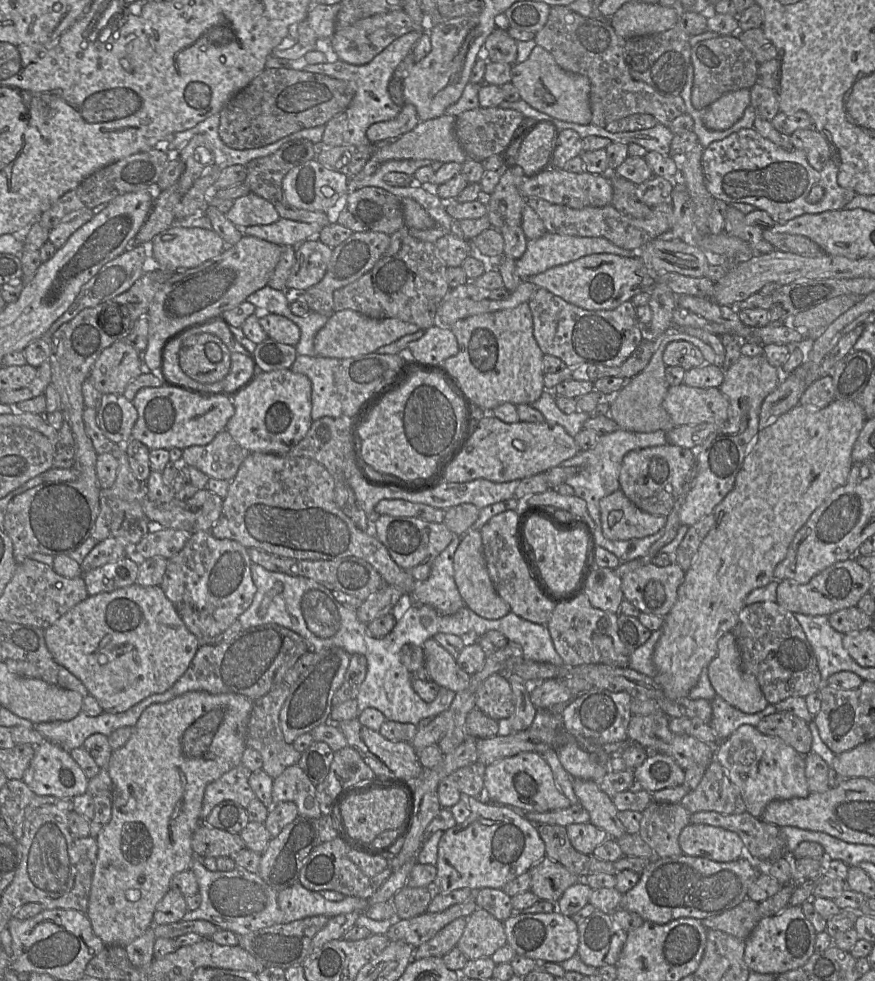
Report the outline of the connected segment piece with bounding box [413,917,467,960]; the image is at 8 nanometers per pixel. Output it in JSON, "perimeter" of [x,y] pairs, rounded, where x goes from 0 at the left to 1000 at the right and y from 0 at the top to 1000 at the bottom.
{"perimeter":[[[525,935],[507,944],[491,958],[475,966],[472,978],[483,978],[491,976],[506,977],[526,958],[531,944],[534,935]]]}

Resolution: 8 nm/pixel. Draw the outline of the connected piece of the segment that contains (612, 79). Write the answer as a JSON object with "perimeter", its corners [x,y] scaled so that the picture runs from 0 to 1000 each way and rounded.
{"perimeter":[[[630,6],[624,24],[610,40],[614,46],[631,55],[641,69],[673,80],[674,126],[691,130],[694,126],[723,116],[743,116],[753,126],[765,129],[773,119],[785,115],[777,97],[758,98],[737,84],[722,80],[713,58],[715,40],[703,33],[697,19],[686,21],[665,16],[649,6]]]}

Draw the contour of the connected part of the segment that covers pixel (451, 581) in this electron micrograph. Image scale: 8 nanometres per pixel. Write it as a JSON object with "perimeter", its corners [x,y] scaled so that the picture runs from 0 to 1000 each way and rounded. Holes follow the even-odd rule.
{"perimeter":[[[534,542],[519,546],[495,572],[490,588],[477,593],[469,606],[462,606],[457,610],[449,622],[456,625],[453,637],[438,650],[425,648],[419,637],[410,633],[407,621],[386,614],[369,596],[351,588],[307,582],[293,574],[287,575],[286,581],[294,602],[287,617],[272,632],[279,642],[301,636],[317,636],[329,640],[349,651],[353,663],[387,660],[399,668],[415,668],[419,673],[419,685],[406,712],[409,729],[418,722],[429,722],[441,734],[473,739],[478,739],[485,732],[497,731],[511,725],[521,705],[503,701],[494,716],[483,715],[471,700],[472,687],[462,680],[457,672],[457,664],[463,656],[483,659],[488,651],[495,650],[498,646],[519,646],[535,652],[545,652],[555,662],[558,669],[558,656],[562,655],[553,647],[559,642],[567,642],[577,647],[582,654],[597,660],[599,673],[645,678],[633,661],[625,637],[606,634],[585,623],[567,632],[554,631],[531,617],[520,594],[518,570],[525,554],[533,544]],[[315,593],[323,595],[323,602],[310,611],[304,626],[297,629],[295,621],[299,612]],[[487,628],[493,630],[489,639],[481,636],[481,630]]]}

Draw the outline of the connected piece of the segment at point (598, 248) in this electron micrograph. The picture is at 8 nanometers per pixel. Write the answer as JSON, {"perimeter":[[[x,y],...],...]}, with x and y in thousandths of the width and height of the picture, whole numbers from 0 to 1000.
{"perimeter":[[[625,236],[615,244],[603,244],[601,255],[598,261],[589,266],[589,275],[597,285],[622,277],[623,275],[647,269],[675,259],[704,259],[712,262],[731,262],[731,255],[717,255],[709,253],[688,242],[661,242],[651,240],[641,240]]]}

